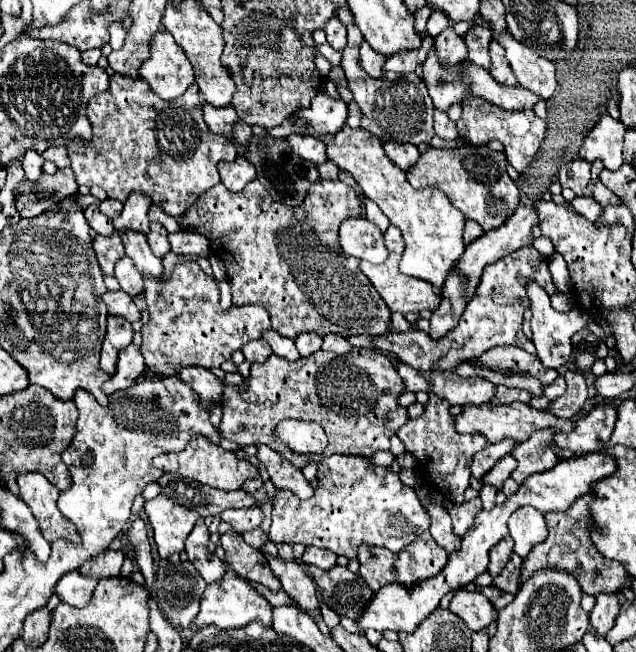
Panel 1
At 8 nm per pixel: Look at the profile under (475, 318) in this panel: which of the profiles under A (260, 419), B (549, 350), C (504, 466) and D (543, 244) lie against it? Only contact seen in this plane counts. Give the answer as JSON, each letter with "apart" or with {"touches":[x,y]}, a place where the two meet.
{"A":{"touches":[379,349]},"B":{"touches":[540,286]},"C":"apart","D":{"touches":[539,252]}}

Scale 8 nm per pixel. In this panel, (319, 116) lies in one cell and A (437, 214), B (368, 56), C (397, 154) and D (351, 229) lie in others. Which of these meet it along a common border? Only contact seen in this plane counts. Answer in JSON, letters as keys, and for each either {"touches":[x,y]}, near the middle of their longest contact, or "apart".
{"A":{"touches":[321,132]},"B":"apart","C":"apart","D":"apart"}

